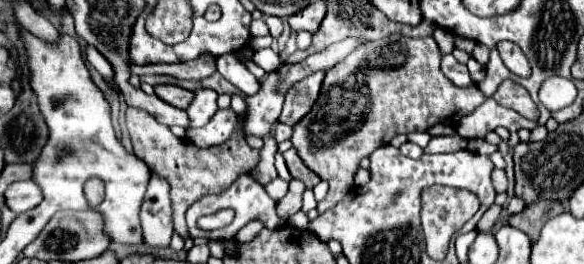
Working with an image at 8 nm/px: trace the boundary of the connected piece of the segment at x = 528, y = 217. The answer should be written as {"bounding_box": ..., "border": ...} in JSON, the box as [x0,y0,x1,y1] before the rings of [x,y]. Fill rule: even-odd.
{"bounding_box":[508,201,564,243],"border":[[[540,201],[534,203],[530,207],[526,207],[522,213],[518,215],[510,215],[508,223],[520,231],[524,231],[532,243],[538,239],[542,225],[546,223],[546,219],[552,219],[554,215],[560,215],[564,211],[564,207],[560,203],[550,203],[550,201]]]}

